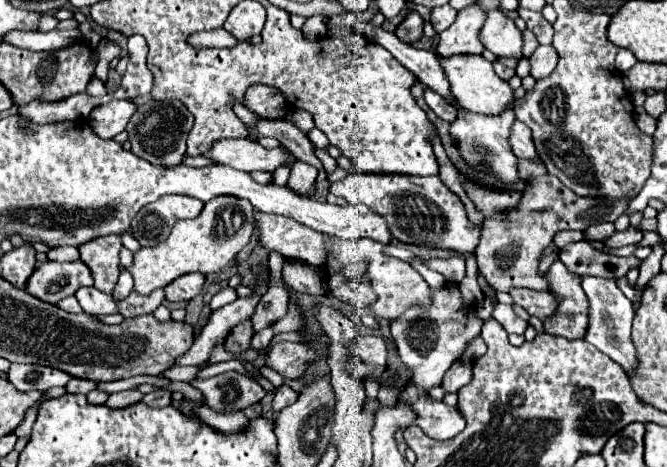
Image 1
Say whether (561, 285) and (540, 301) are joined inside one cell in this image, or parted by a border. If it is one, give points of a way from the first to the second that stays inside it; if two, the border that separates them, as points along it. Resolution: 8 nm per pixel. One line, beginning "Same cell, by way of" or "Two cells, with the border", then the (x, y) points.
Two cells, with the border (544, 323), (547, 319), (550, 319), (555, 314), (556, 299), (555, 297), (553, 297), (553, 295), (551, 295), (550, 290)

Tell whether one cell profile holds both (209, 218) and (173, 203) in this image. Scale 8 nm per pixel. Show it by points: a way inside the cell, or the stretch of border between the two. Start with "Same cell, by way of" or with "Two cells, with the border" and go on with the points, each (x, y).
Two cells, with the border (141, 247), (152, 247), (166, 240), (174, 224), (178, 223), (178, 220), (197, 218), (204, 209), (205, 203)

